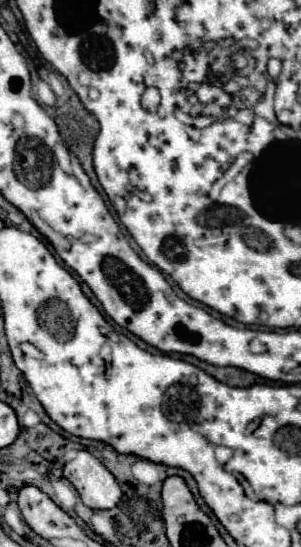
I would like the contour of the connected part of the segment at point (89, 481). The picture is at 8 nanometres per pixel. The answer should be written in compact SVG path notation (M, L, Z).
M81 450L63 466L63 476L75 486L83 504L93 510L113 508L121 498L121 488L113 474L87 450Z

